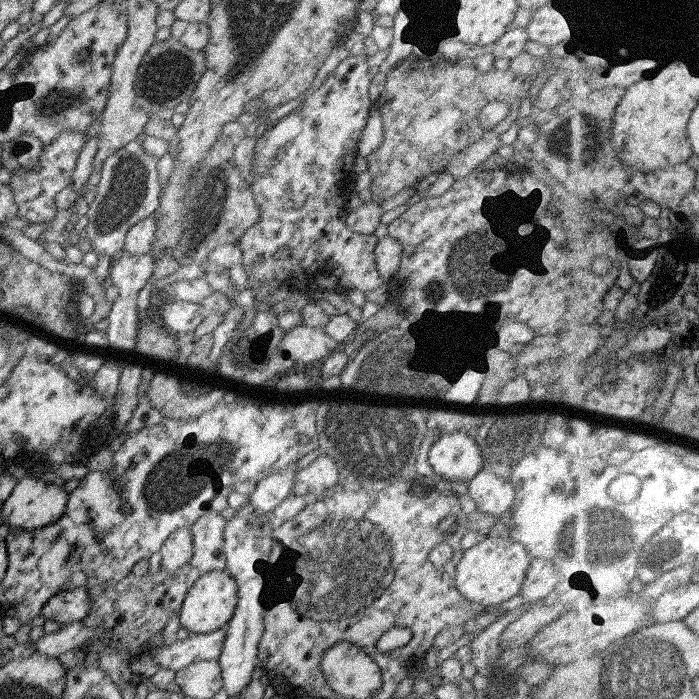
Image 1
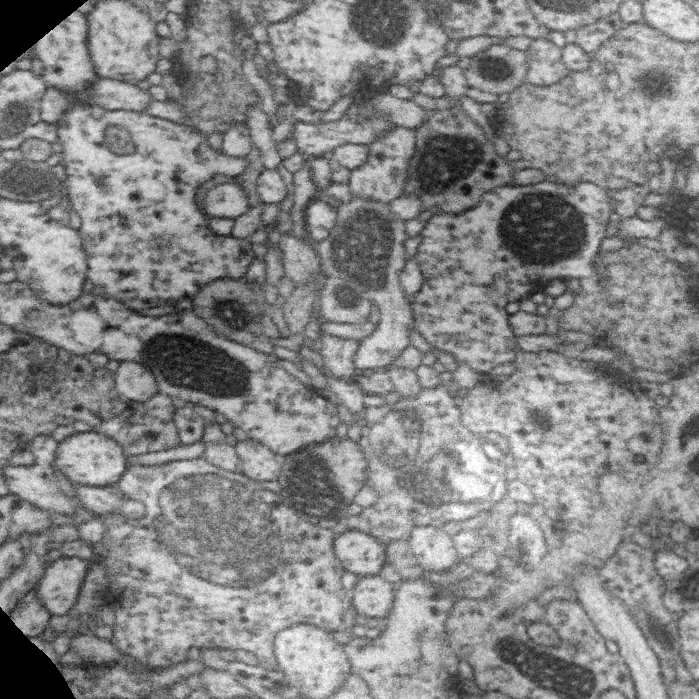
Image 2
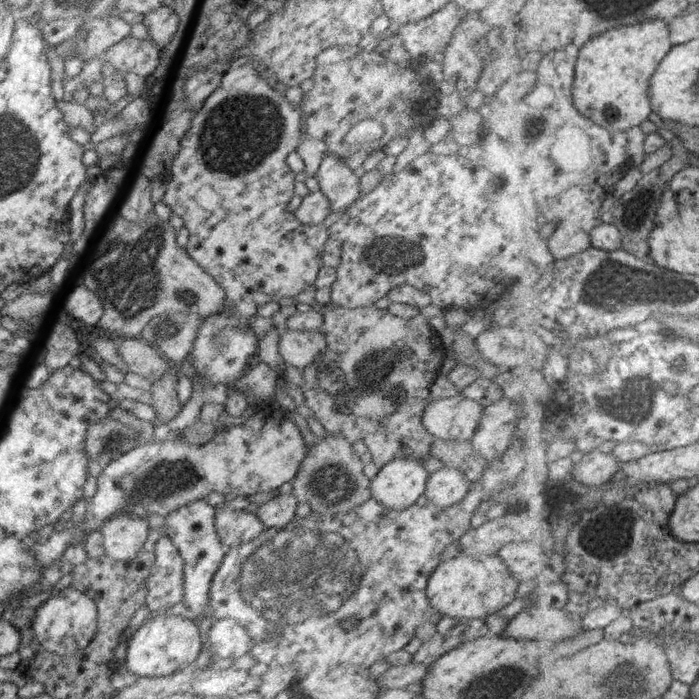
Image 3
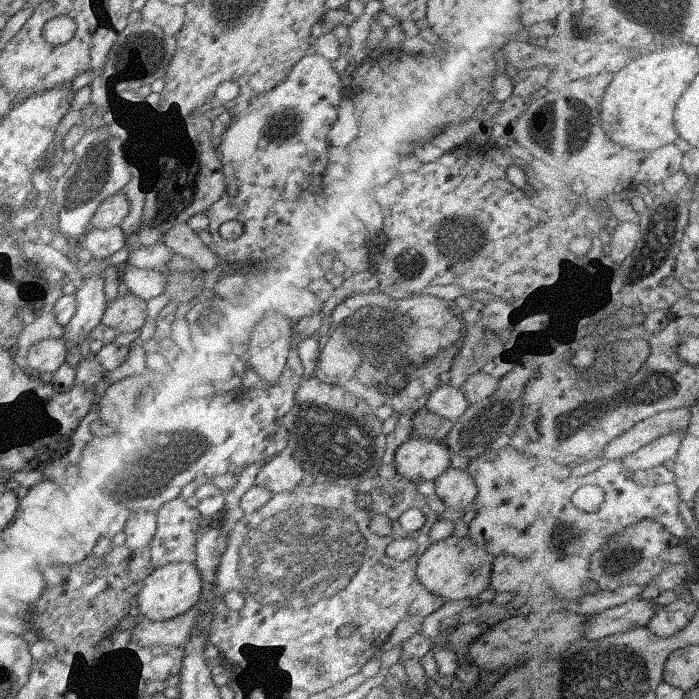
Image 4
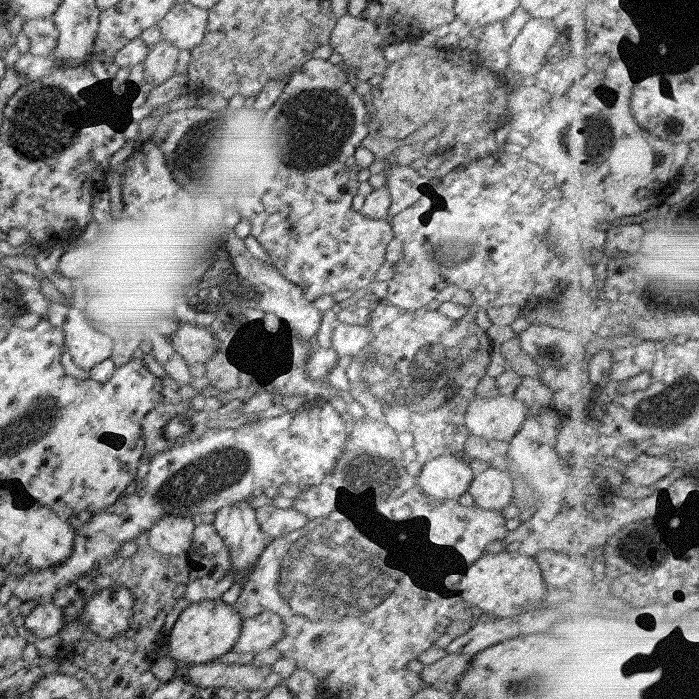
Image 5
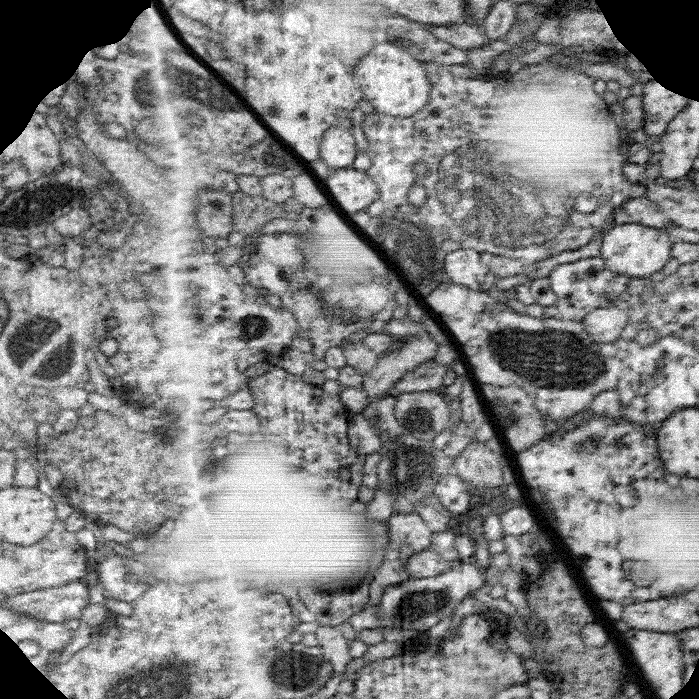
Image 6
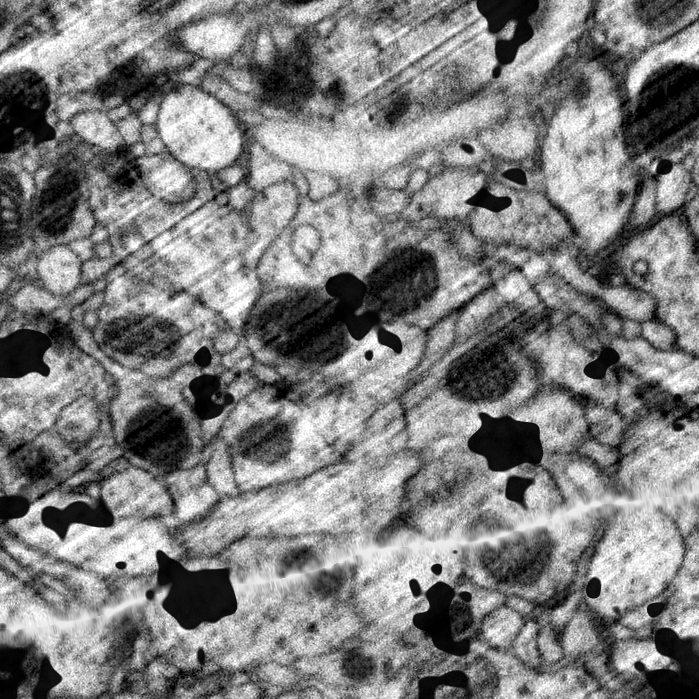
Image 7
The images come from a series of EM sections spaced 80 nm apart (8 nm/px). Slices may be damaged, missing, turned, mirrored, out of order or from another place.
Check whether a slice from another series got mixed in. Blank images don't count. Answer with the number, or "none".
7

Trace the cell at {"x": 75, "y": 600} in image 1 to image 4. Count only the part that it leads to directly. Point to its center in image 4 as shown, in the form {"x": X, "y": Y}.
{"x": 24, "y": 586}

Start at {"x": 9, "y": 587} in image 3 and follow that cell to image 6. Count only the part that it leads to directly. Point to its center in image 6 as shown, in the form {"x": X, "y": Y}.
{"x": 692, "y": 444}

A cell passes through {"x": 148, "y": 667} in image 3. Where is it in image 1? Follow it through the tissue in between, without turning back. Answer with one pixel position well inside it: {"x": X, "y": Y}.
{"x": 211, "y": 601}

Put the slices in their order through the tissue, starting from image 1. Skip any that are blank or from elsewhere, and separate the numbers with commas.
1, 4, 6, 2, 5, 3

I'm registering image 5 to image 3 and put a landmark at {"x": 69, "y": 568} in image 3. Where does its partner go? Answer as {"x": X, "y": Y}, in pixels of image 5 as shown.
{"x": 118, "y": 554}

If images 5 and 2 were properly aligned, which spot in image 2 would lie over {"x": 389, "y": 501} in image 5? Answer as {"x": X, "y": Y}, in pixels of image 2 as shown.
{"x": 305, "y": 524}

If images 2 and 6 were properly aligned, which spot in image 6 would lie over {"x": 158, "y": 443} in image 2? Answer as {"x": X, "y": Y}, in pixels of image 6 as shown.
{"x": 572, "y": 271}

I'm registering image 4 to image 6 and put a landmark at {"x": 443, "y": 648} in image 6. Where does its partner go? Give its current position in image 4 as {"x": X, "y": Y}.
{"x": 39, "y": 166}

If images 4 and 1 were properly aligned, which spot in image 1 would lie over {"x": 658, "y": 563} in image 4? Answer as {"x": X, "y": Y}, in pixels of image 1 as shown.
{"x": 696, "y": 549}

